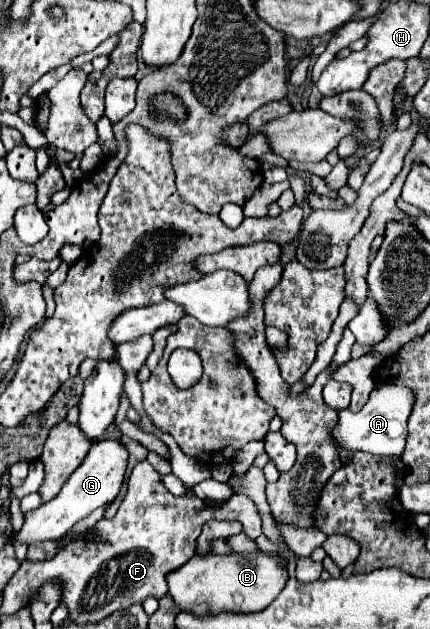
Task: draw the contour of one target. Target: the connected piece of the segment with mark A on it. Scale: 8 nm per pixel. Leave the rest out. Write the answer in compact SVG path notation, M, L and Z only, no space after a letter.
M382 383L374 387L368 403L352 413L348 409L338 413L338 423L332 427L332 441L350 453L364 451L378 457L402 457L406 447L406 423L414 405L414 395L408 387L400 387L394 383Z

